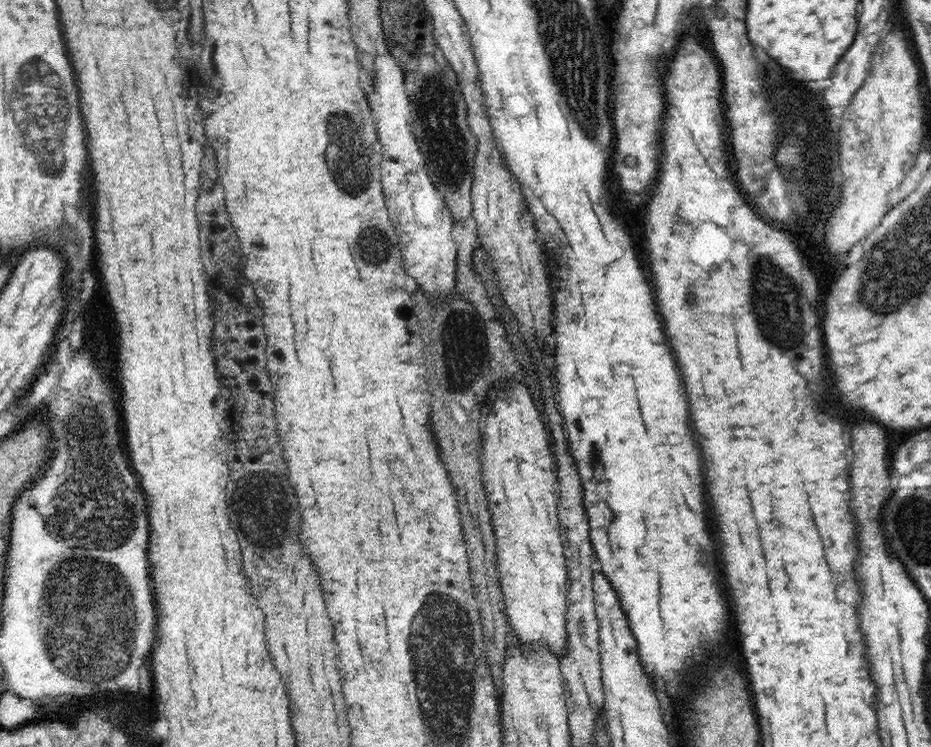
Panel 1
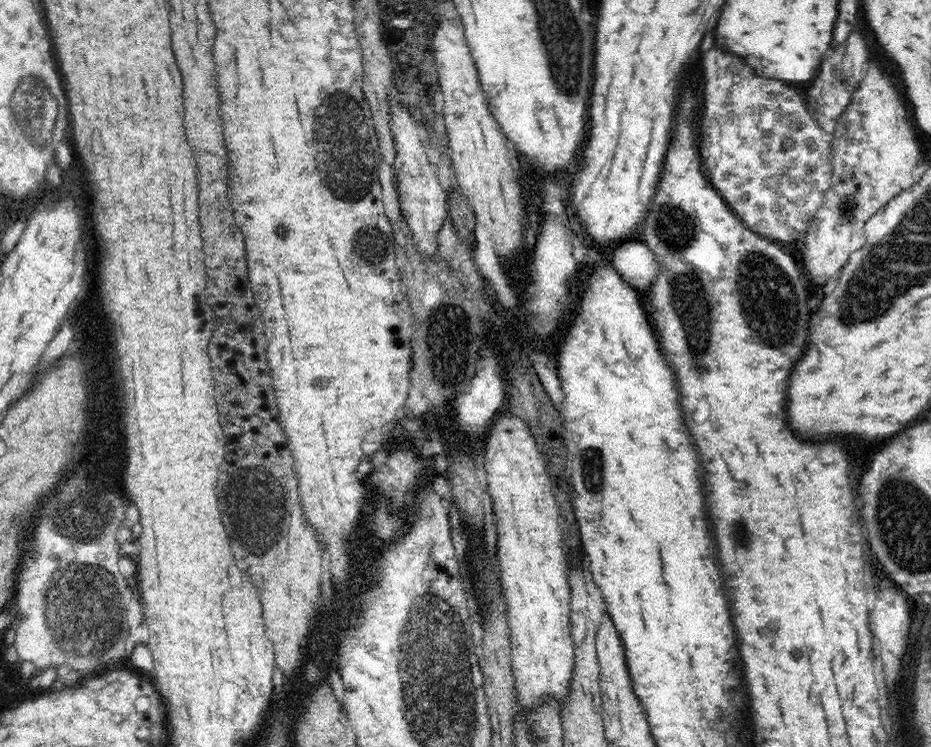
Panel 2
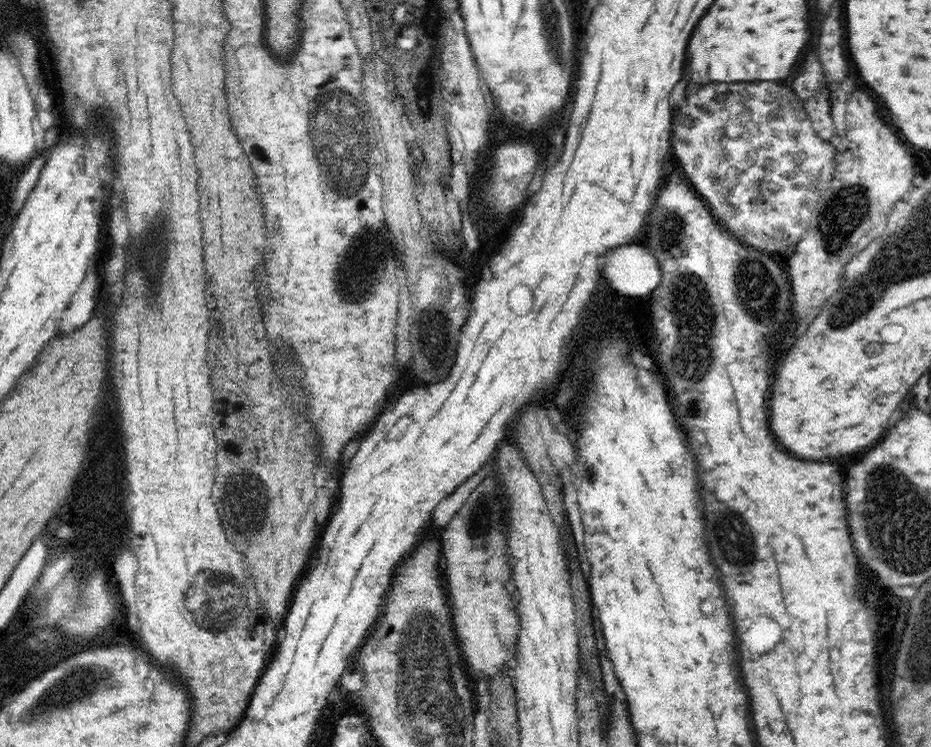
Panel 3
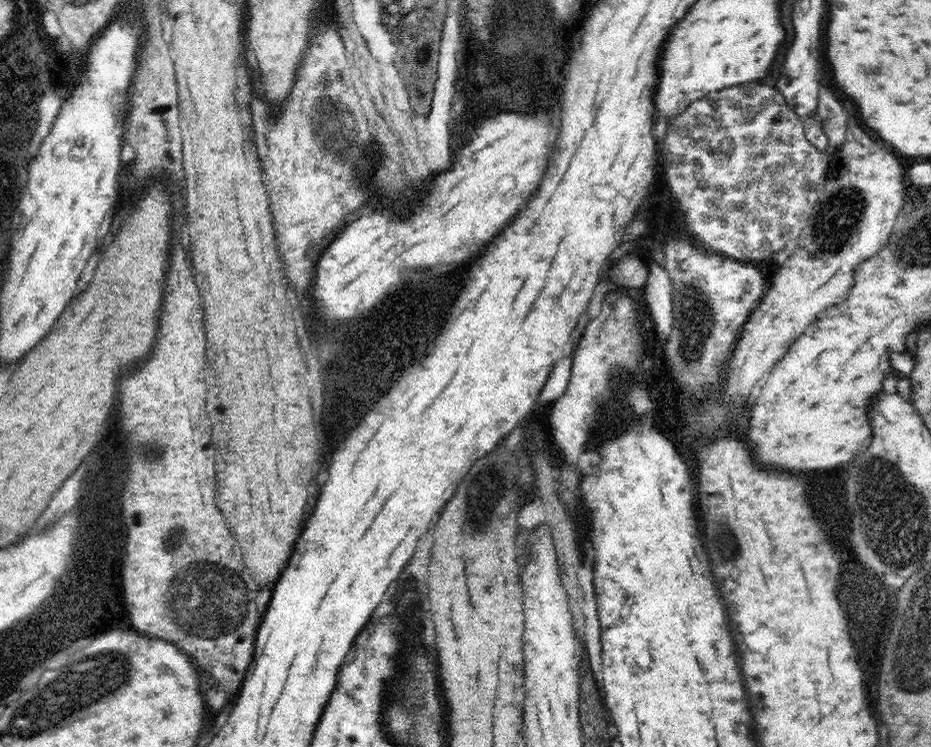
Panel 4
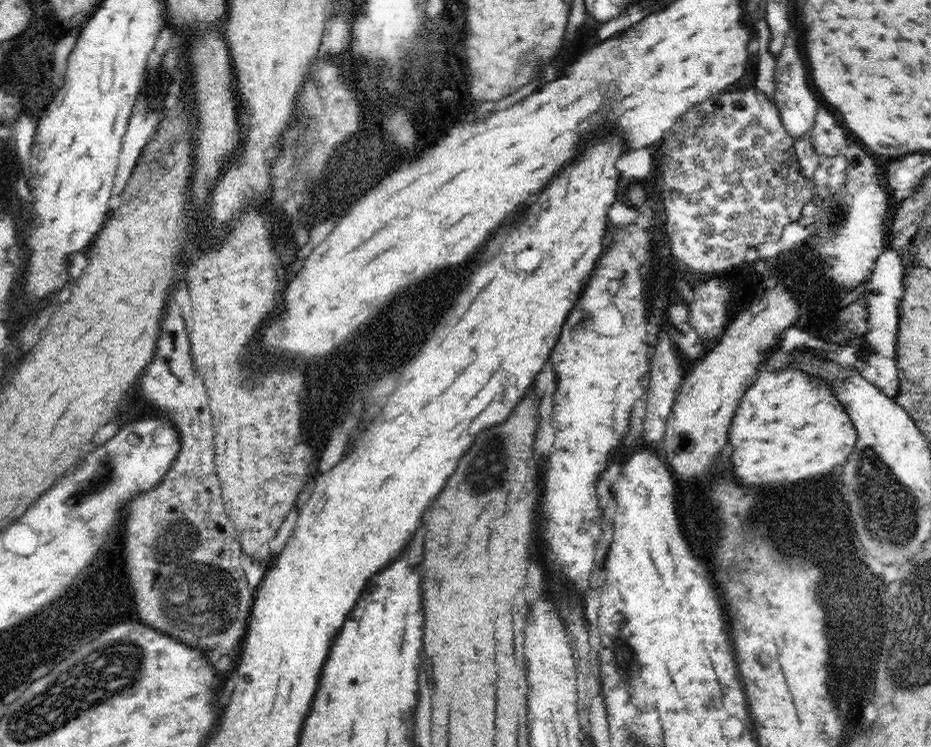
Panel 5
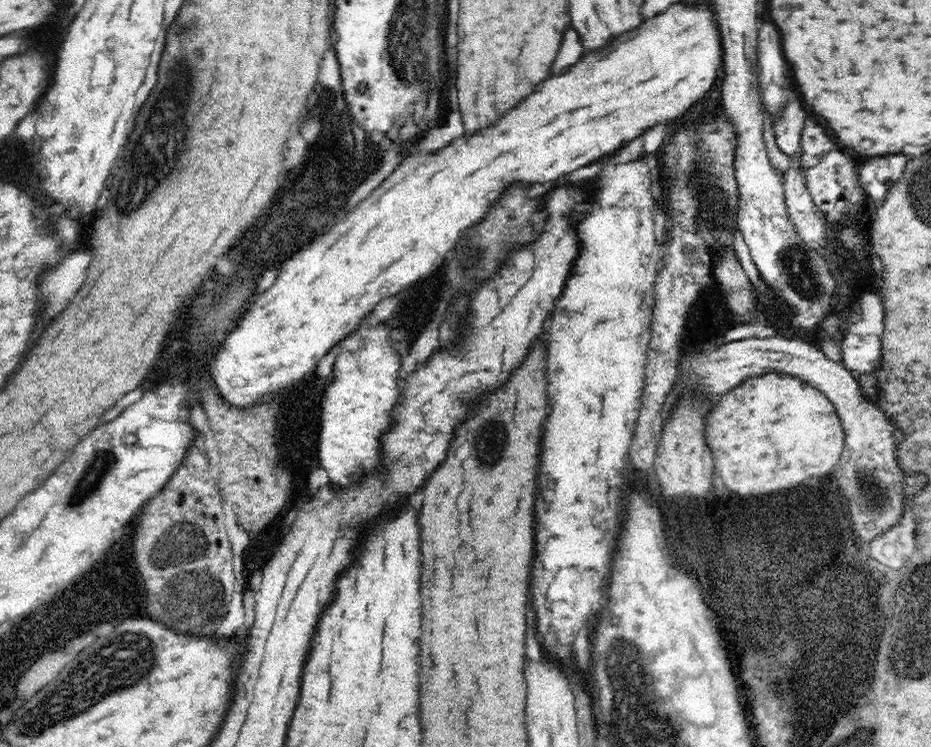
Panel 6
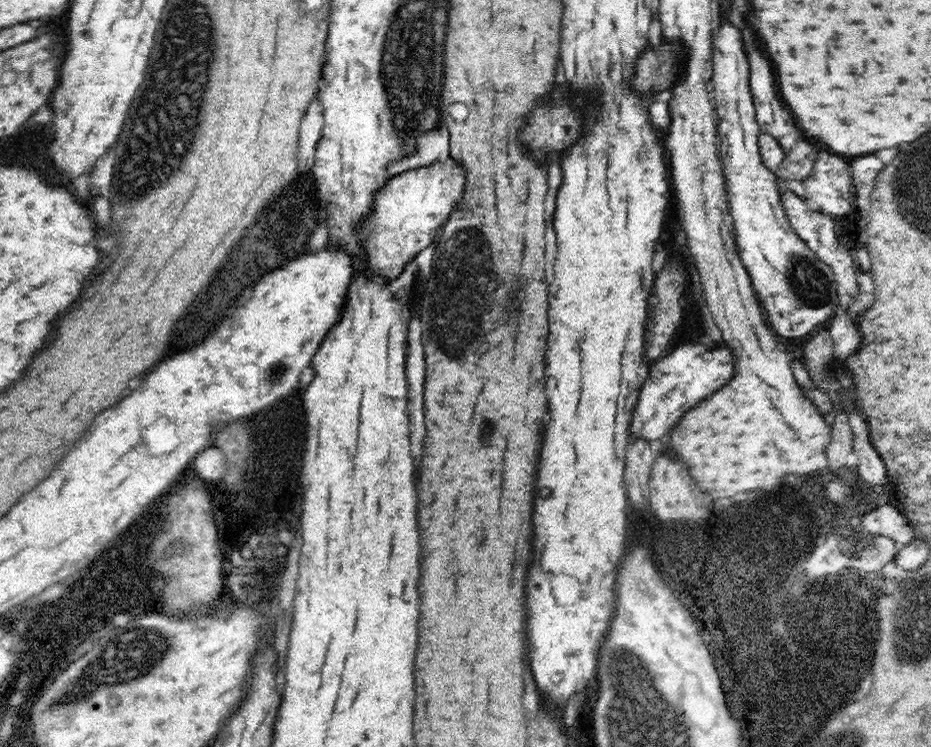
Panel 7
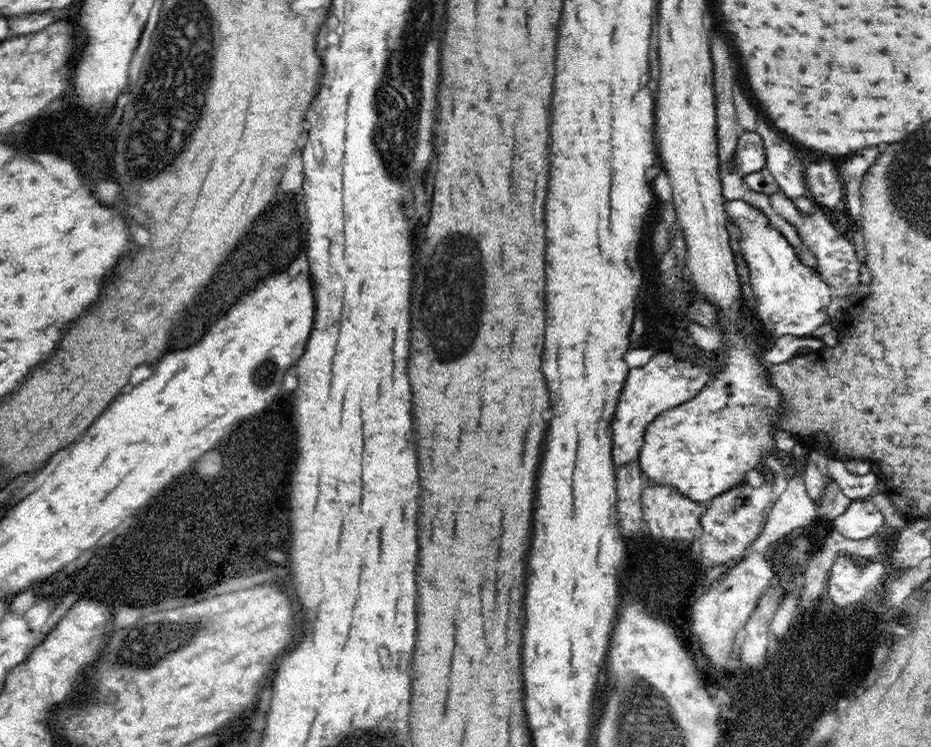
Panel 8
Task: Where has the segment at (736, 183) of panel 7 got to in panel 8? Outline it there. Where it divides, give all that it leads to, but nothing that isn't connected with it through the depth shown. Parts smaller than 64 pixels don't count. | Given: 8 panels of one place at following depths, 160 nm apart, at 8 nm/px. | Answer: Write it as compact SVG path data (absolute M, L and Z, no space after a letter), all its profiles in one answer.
M732 200L726 204L726 213L732 218L733 224L737 228L739 239L737 246L740 247L741 258L744 259L745 266L749 270L749 286L752 287L753 296L756 297L756 318L772 339L783 334L792 334L795 337L808 338L812 332L816 332L820 326L828 322L828 305L832 300L831 287L823 280L818 269L811 265L806 265L800 257L794 245L790 243L778 228L770 223L770 217L766 212L753 206L751 202L744 200Z

